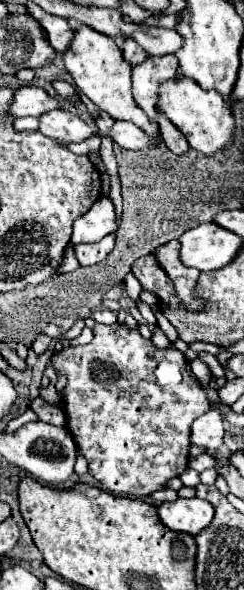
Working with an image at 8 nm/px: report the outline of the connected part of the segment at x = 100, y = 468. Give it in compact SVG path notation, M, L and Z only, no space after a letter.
M96 324L94 326L94 340L90 344L84 346L68 346L64 348L60 354L52 356L52 362L56 366L56 372L66 374L68 378L68 386L64 390L64 398L66 398L66 424L70 434L74 436L74 442L78 444L78 448L82 450L84 458L88 460L88 472L104 486L104 490L108 490L114 496L124 496L124 498L146 498L156 490L166 488L168 480L180 476L186 468L188 468L188 450L190 450L190 426L192 422L202 416L208 408L210 402L206 398L206 392L202 390L202 386L190 376L190 372L186 370L186 356L184 352L176 350L176 348L166 348L166 350L158 350L150 340L146 340L136 328L128 328L126 324Z

